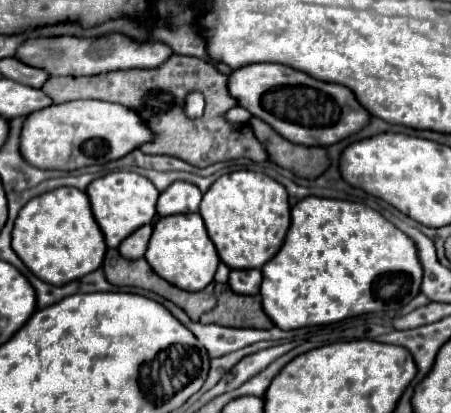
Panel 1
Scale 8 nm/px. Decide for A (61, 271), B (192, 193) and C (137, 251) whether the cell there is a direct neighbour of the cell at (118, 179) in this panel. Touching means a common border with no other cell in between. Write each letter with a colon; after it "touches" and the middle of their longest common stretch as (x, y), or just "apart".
A: touches (95, 219)
B: touches (156, 202)
C: touches (131, 233)

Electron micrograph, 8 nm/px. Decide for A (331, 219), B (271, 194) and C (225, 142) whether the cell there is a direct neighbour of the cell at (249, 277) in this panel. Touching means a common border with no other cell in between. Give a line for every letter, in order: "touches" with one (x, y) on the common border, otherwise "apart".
A: touches (261, 281)
B: touches (246, 269)
C: apart

